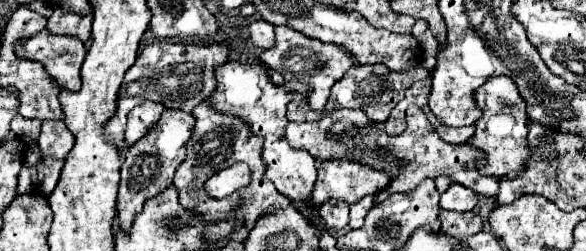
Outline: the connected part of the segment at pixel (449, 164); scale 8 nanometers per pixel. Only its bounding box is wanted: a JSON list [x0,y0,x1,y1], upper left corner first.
[287,106,499,204]

